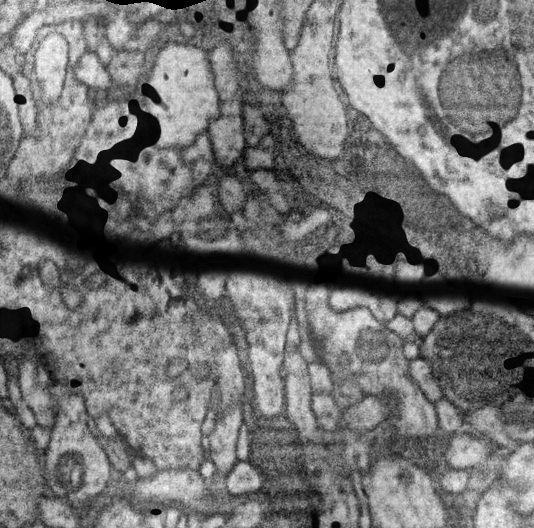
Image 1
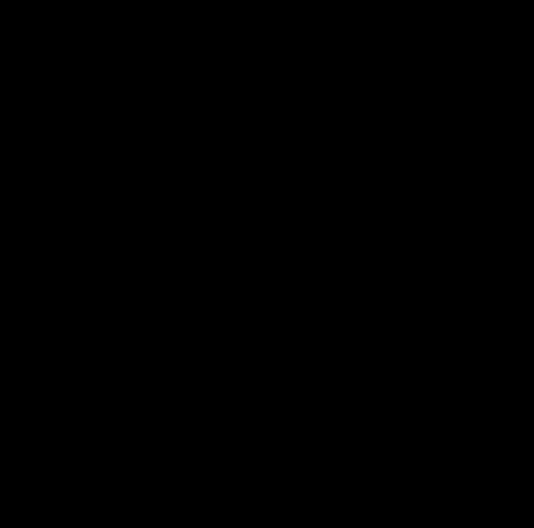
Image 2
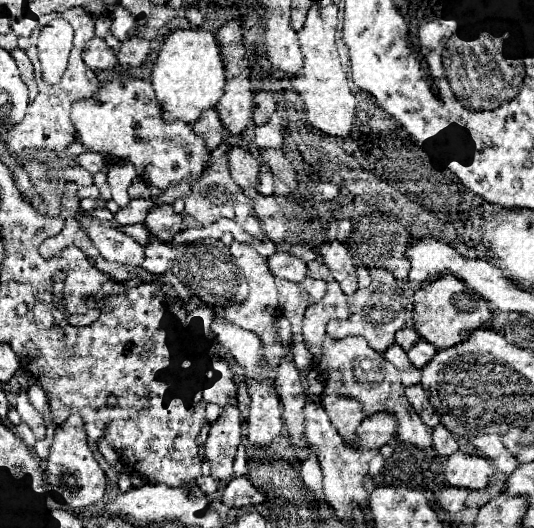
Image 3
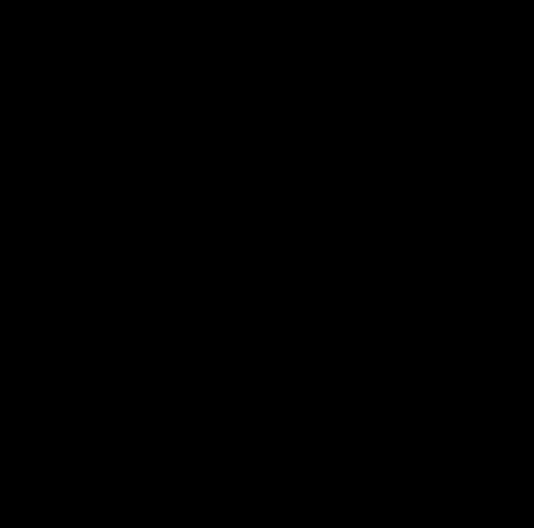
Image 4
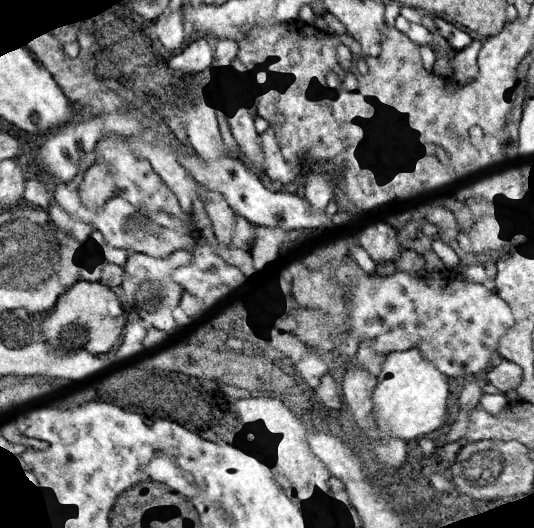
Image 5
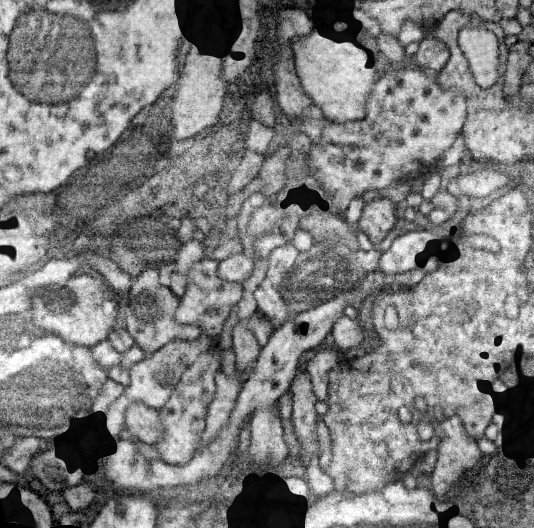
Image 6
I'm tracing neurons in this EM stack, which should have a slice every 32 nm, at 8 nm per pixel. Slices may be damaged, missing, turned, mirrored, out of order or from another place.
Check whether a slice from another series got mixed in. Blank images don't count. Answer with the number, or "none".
none

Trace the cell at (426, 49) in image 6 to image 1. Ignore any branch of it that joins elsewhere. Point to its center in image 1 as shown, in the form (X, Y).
(88, 70)

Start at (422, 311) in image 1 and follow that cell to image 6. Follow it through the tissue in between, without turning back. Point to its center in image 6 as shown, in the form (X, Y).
(104, 356)

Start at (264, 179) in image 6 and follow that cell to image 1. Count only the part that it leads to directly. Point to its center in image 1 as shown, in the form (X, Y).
(230, 192)

